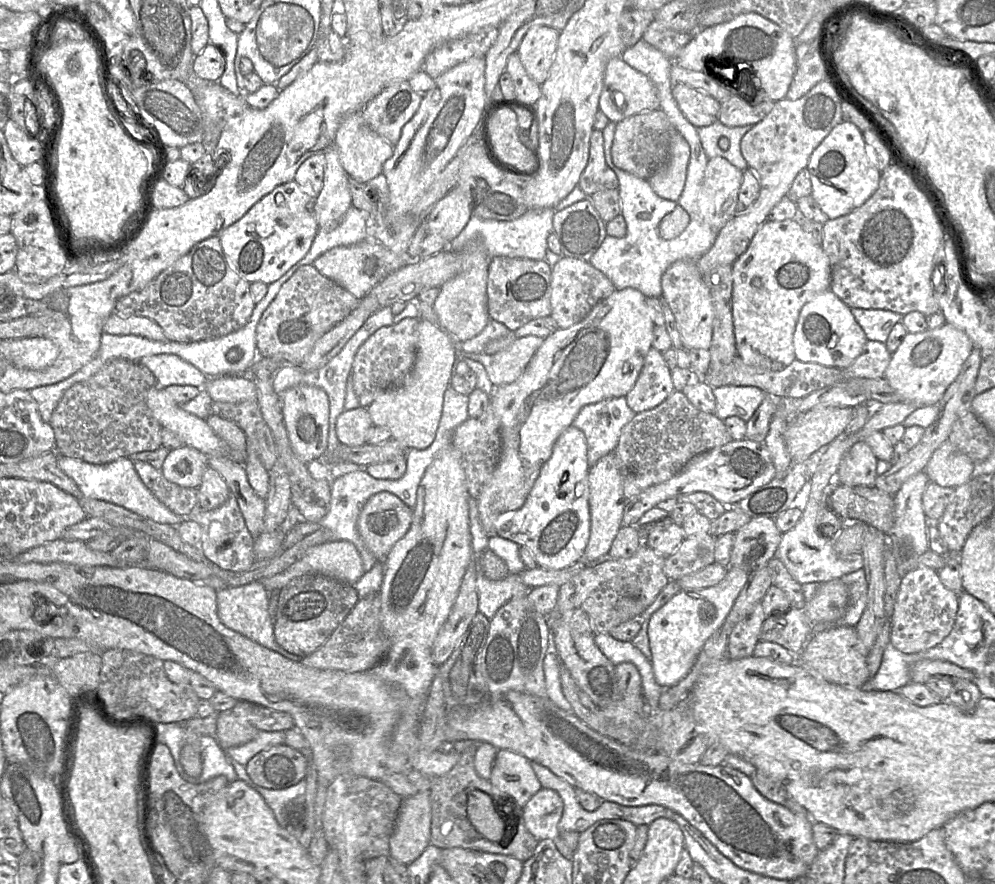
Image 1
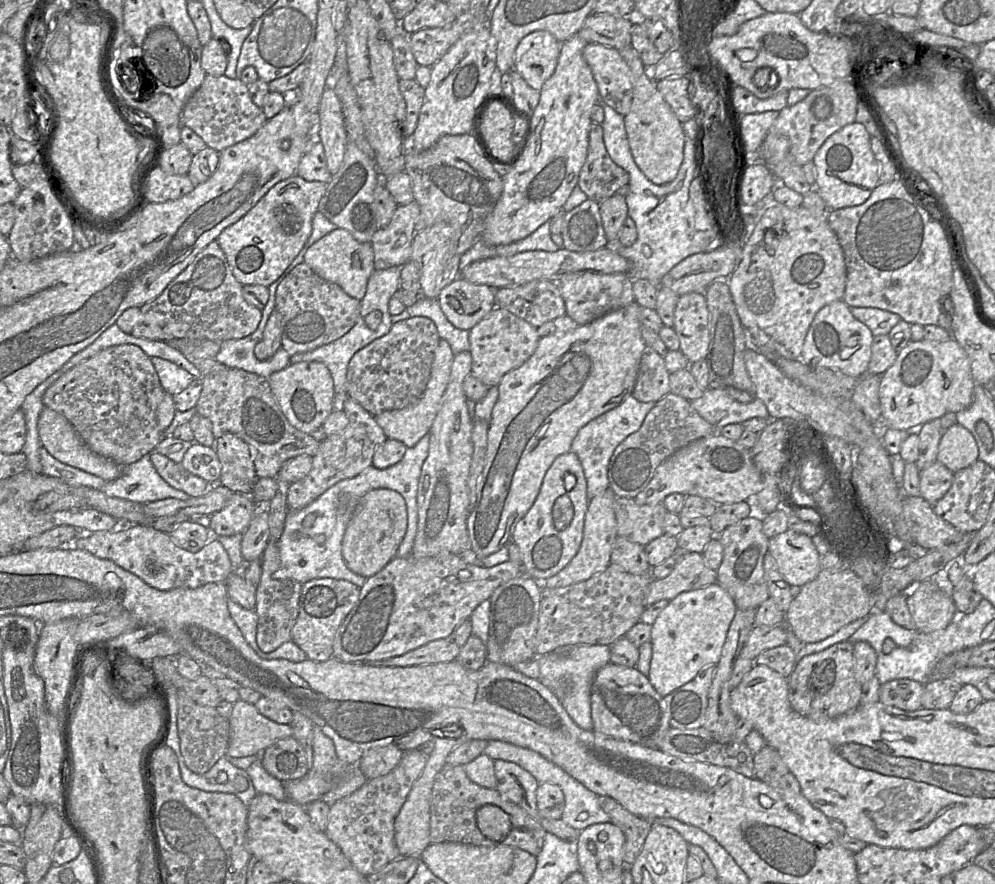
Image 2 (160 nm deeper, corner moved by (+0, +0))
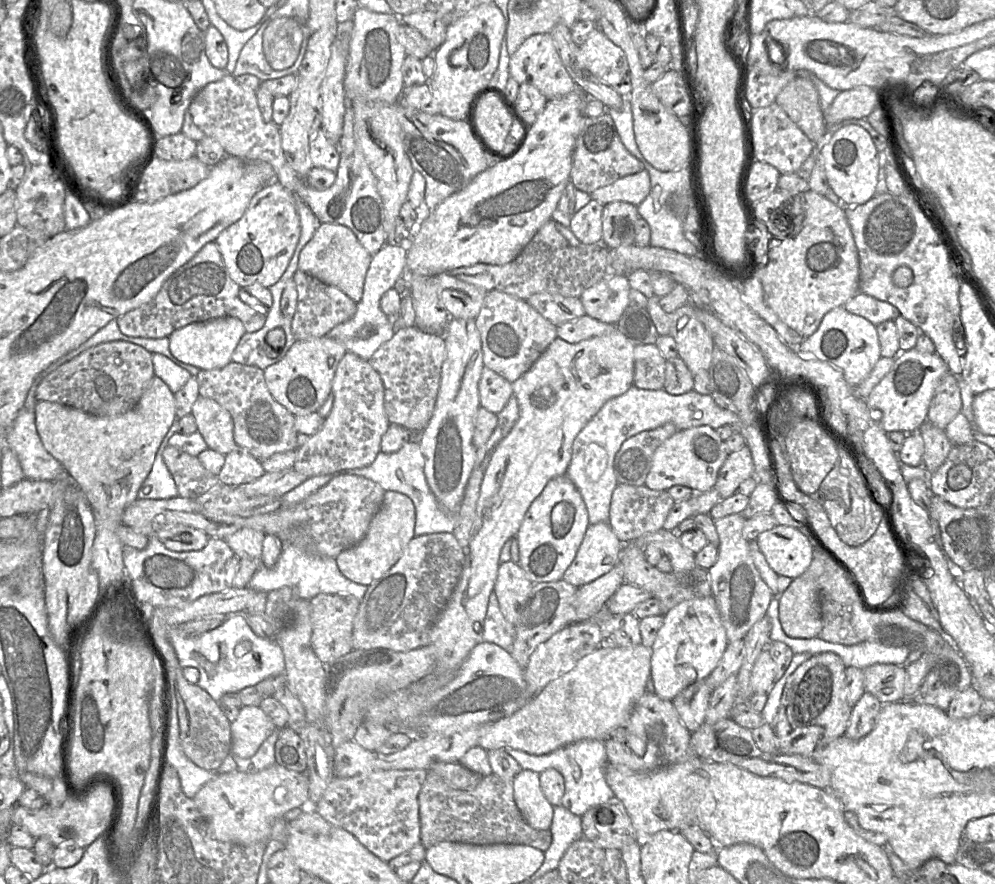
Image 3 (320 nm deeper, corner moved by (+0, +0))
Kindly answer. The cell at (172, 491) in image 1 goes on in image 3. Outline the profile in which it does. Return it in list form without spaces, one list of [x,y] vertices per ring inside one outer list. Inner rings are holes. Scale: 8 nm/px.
[[[167,446],[163,451],[163,460],[171,473],[178,489],[178,495],[184,498],[196,498],[218,485],[219,478],[208,471],[197,456],[193,456],[175,446]]]

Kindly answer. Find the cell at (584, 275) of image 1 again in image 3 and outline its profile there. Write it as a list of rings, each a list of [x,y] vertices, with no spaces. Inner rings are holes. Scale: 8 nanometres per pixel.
[[[628,276],[604,278],[586,289],[580,296],[585,314],[607,324],[616,324],[629,305]]]

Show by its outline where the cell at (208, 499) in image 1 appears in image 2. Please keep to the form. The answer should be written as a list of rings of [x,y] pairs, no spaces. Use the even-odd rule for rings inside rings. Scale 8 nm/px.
[[[234,492],[227,504],[210,516],[209,528],[220,536],[244,533],[254,516],[255,502],[250,493]]]

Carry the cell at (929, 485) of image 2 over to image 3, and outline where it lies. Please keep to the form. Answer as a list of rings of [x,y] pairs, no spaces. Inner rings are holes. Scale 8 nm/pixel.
[[[927,420],[917,434],[923,445],[922,466],[928,474],[932,474],[944,463],[953,445],[947,438],[945,430]]]

